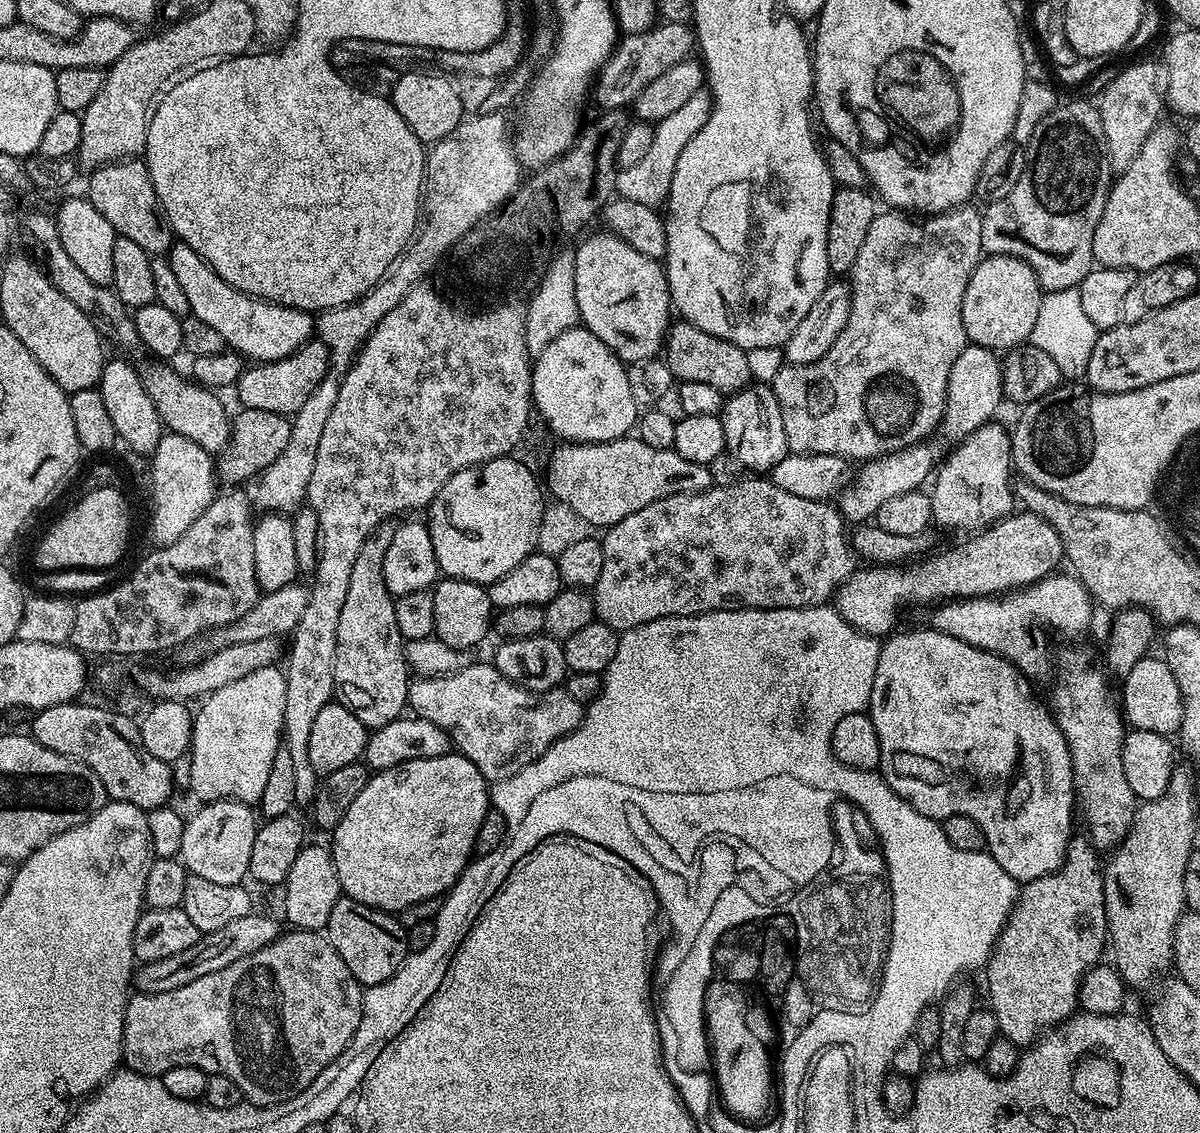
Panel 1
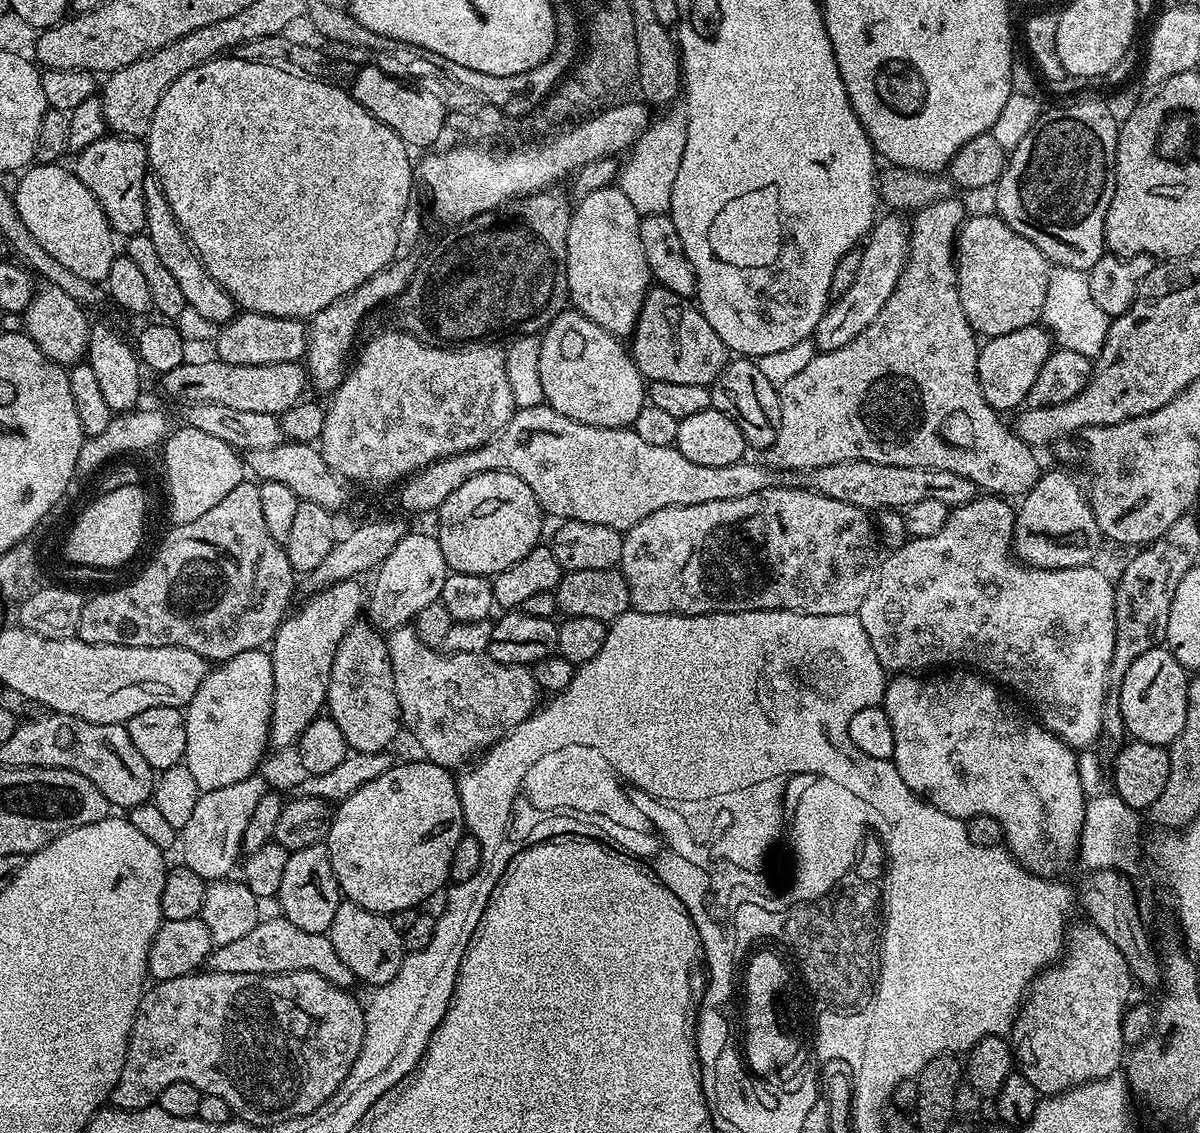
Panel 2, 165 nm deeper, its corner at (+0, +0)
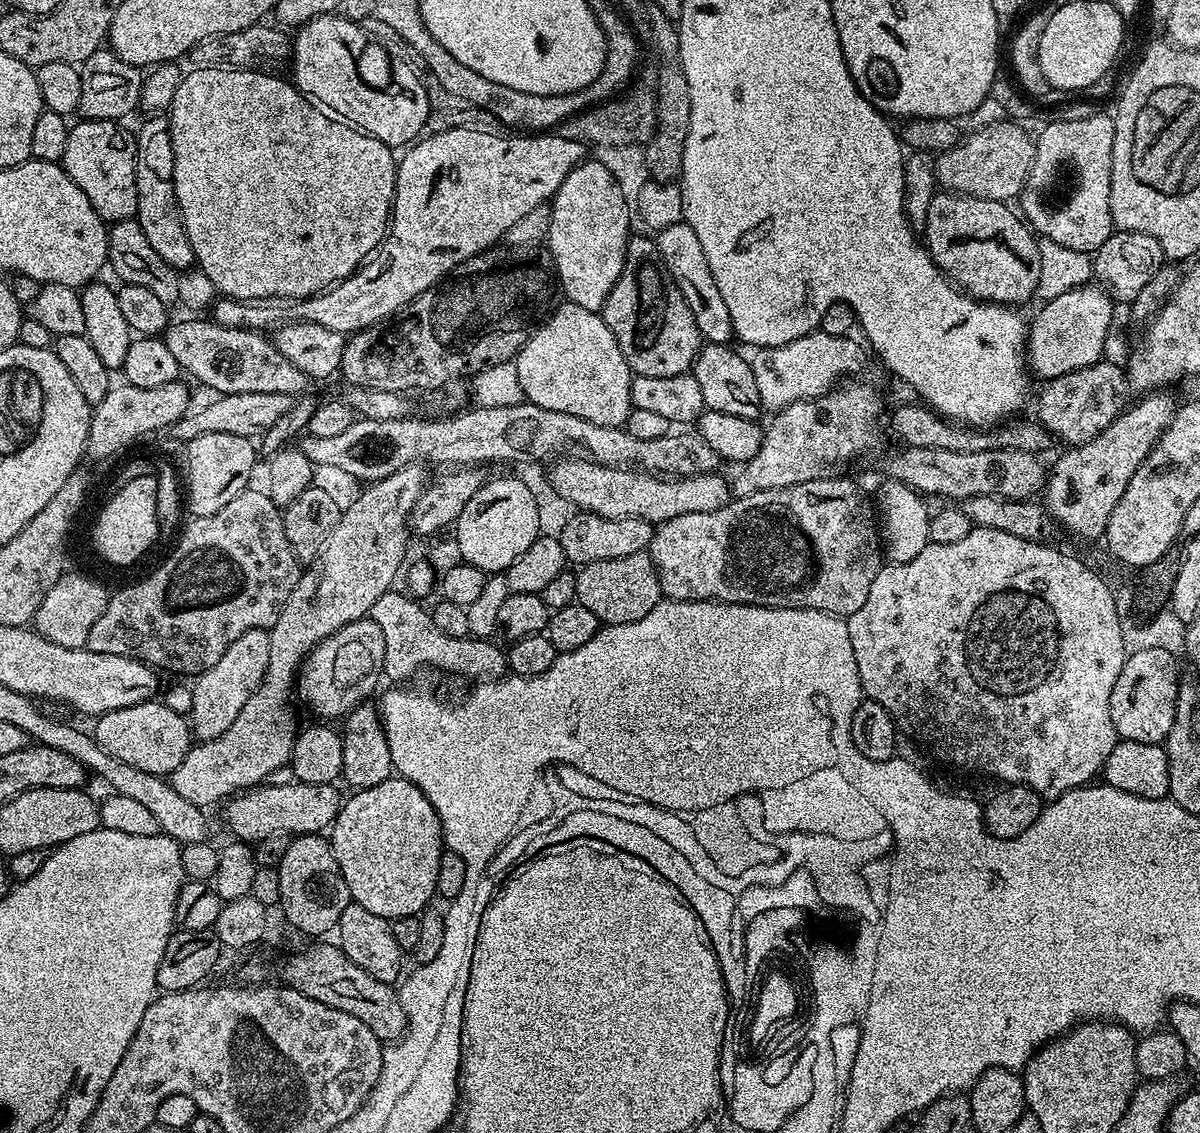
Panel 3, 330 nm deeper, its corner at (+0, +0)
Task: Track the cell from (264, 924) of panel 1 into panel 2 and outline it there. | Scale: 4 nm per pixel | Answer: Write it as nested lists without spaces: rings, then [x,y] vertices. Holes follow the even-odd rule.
[[[276,914],[273,920],[261,919],[260,923],[254,926],[254,930],[250,930],[250,934],[236,939],[235,942],[215,945],[206,961],[206,968],[207,971],[218,974],[266,974],[267,976],[277,976],[280,972],[310,970],[322,974],[322,978],[326,978],[339,988],[351,989],[357,983],[350,966],[346,966],[346,962],[338,958],[338,950],[334,950],[327,934],[298,930],[294,922],[284,919],[280,914]]]

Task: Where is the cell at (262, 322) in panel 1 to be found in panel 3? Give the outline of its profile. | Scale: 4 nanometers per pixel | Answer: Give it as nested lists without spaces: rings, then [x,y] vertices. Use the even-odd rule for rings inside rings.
[[[152,114],[147,119],[140,132],[135,133],[138,206],[134,218],[146,233],[150,247],[157,254],[162,254],[162,262],[177,270],[188,270],[196,264],[196,255],[190,246],[190,238],[186,234],[186,226],[182,222],[174,194],[174,146],[168,129],[168,118],[164,114]]]

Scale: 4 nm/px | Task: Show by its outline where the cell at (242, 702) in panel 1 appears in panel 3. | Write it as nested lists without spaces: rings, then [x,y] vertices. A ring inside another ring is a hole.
[[[255,628],[242,634],[242,638],[238,638],[238,642],[234,642],[234,646],[230,646],[230,650],[226,650],[226,654],[222,654],[222,659],[215,666],[210,666],[210,670],[195,677],[194,683],[191,685],[190,728],[201,741],[213,740],[226,730],[230,730],[230,726],[234,722],[234,718],[238,718],[242,706],[246,706],[246,702],[255,694],[257,686],[262,682],[269,662],[270,638],[268,632],[263,628]]]

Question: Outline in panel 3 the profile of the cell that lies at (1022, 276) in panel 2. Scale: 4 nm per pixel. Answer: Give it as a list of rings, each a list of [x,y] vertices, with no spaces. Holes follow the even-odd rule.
[[[937,191],[926,214],[922,240],[941,272],[972,299],[1020,306],[1039,289],[1040,246],[1031,227],[1008,208],[1004,202]]]

